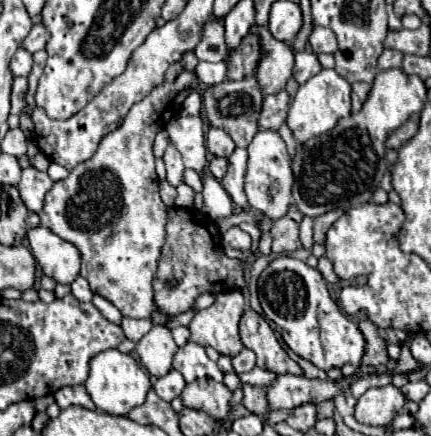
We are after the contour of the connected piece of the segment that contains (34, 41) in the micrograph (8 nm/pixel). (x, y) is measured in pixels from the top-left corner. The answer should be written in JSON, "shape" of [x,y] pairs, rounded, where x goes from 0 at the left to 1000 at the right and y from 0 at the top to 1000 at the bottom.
{"shape":[[[93,50],[93,55],[79,55],[79,60],[74,60],[74,69],[70,69],[70,78],[60,83],[60,92],[56,92],[51,106],[65,110],[70,119],[88,119],[88,115],[97,115],[97,110],[107,106],[111,87],[116,87],[116,78],[111,78],[107,60]]]}

